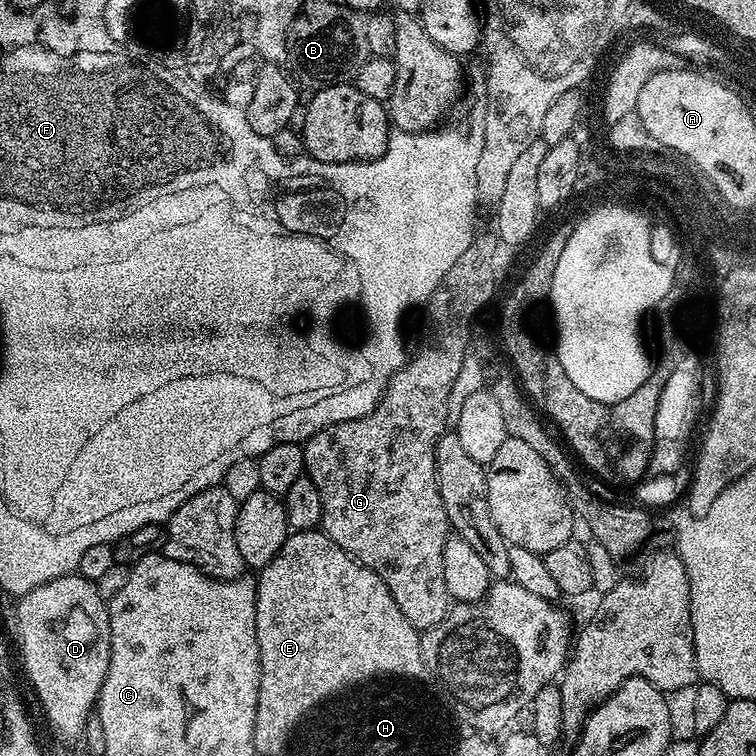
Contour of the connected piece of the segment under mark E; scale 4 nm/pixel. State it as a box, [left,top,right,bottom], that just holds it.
[254,530,424,752]

